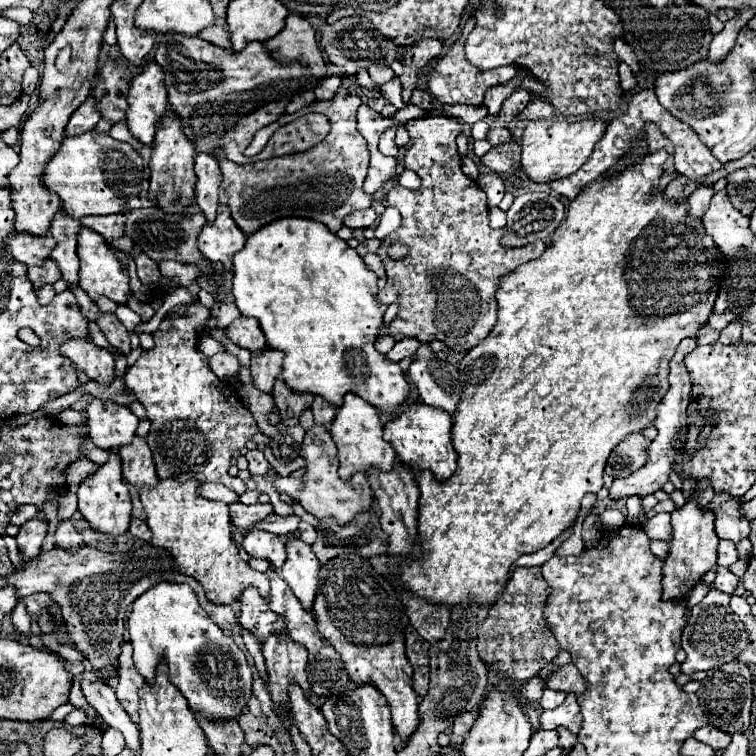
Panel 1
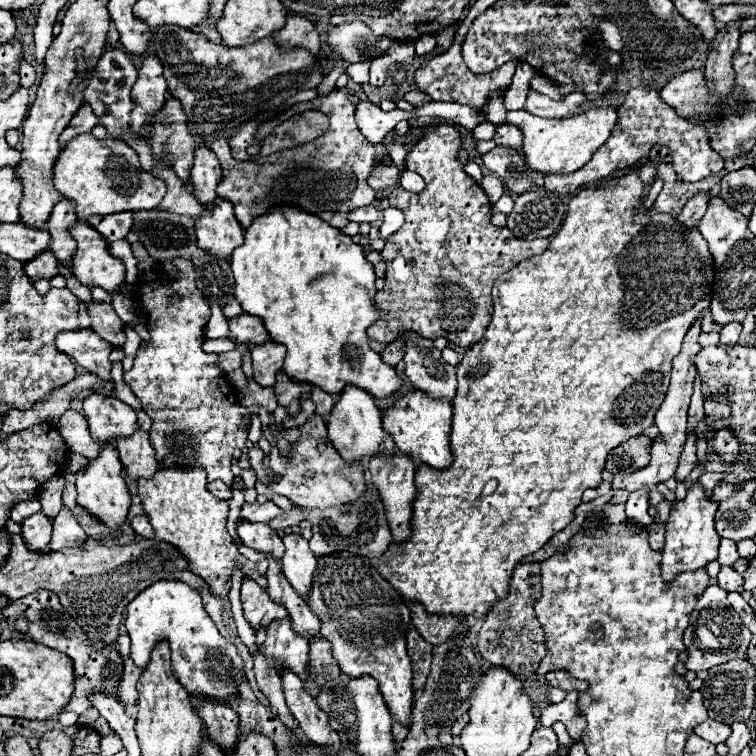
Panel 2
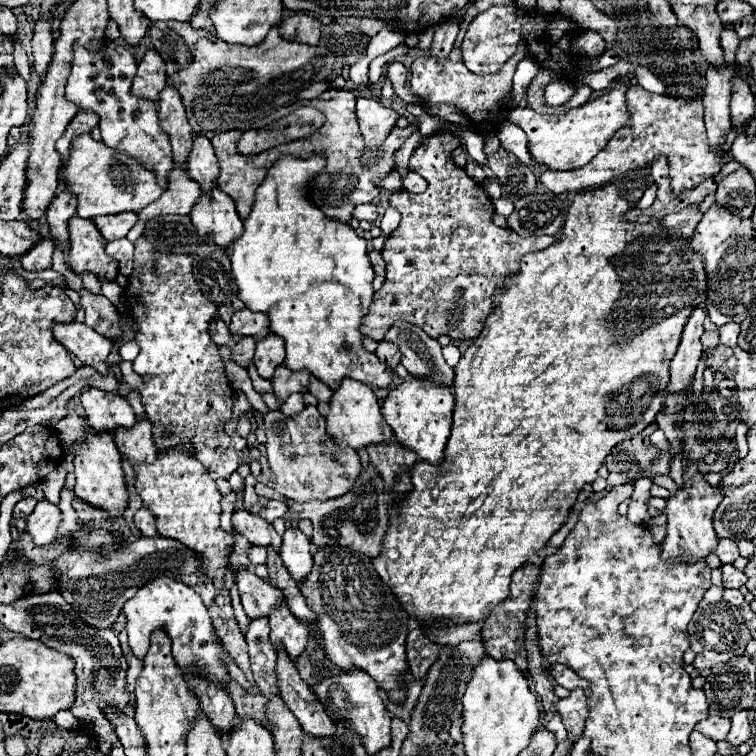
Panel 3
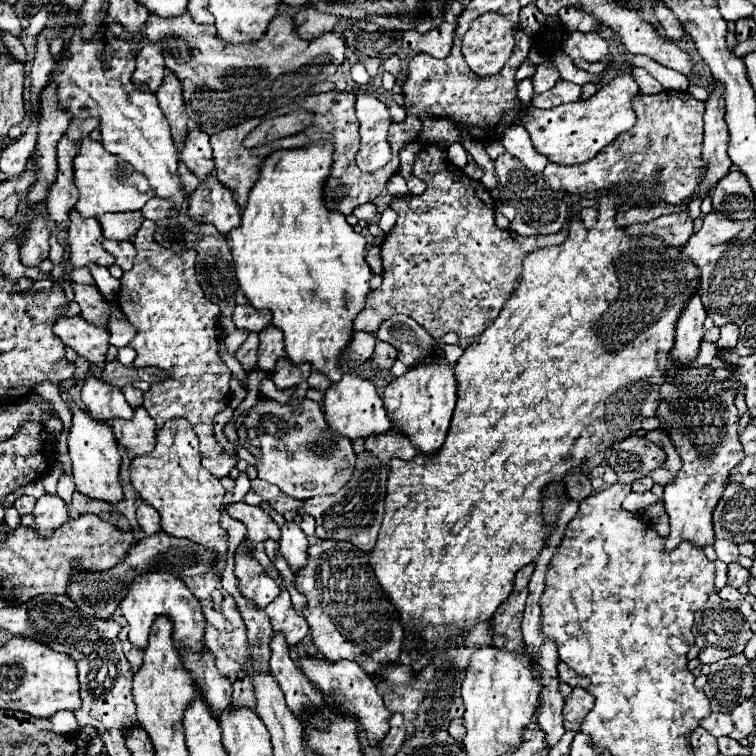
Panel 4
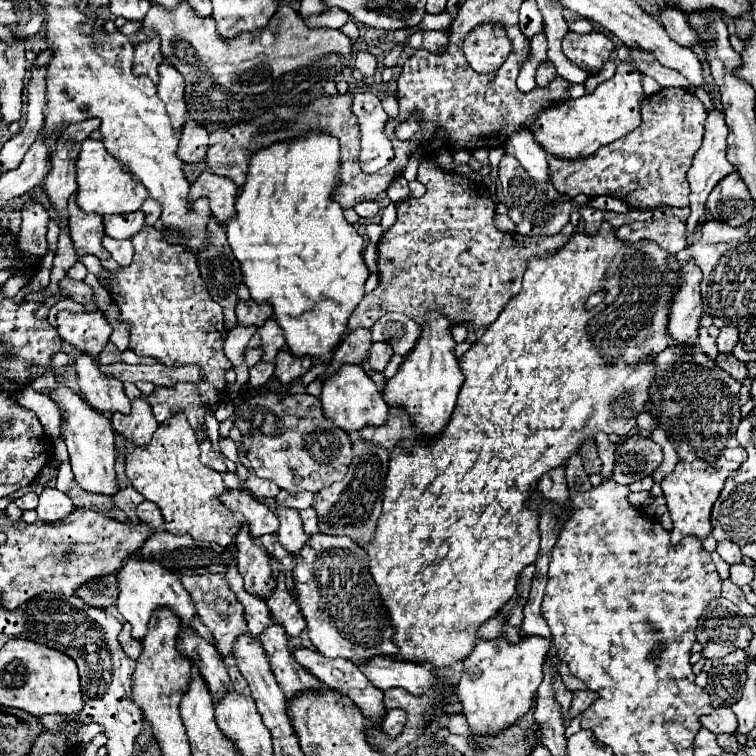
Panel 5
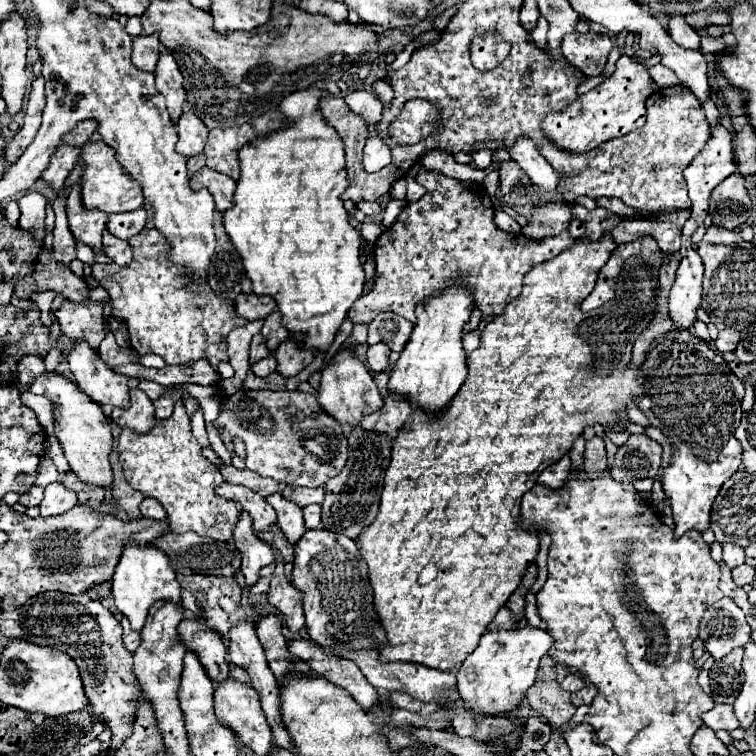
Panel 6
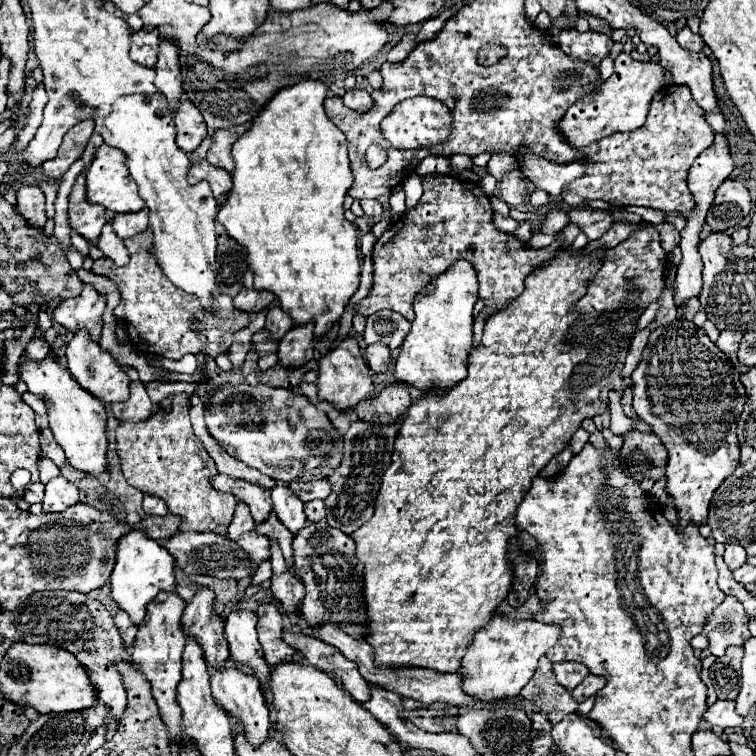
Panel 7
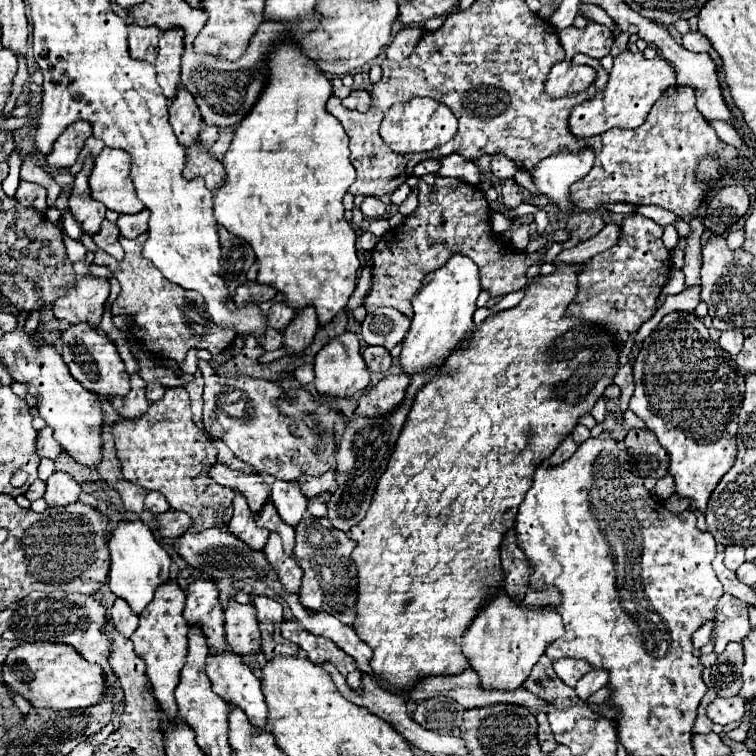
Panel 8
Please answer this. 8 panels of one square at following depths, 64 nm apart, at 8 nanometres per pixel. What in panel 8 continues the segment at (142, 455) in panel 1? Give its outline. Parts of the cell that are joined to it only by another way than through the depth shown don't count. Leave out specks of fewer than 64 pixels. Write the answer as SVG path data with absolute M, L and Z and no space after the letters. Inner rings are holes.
M132 374L130 376L130 394L124 398L116 398L112 400L114 410L118 412L120 418L138 418L144 416L144 412L150 408L150 400L146 398L146 382L138 376Z

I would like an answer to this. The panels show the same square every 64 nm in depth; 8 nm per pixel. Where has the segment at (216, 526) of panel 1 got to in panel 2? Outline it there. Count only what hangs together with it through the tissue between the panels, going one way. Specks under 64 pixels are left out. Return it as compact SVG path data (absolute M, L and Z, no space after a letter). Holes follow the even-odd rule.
M158 468L158 474L152 480L138 480L138 496L156 532L154 538L178 548L188 562L188 570L200 576L214 596L228 596L232 588L232 572L236 566L244 570L244 578L252 578L262 588L266 588L266 578L260 572L252 574L256 572L256 566L252 566L252 562L248 562L238 552L236 542L226 530L228 502L212 496L206 490L206 484L208 480L202 468Z

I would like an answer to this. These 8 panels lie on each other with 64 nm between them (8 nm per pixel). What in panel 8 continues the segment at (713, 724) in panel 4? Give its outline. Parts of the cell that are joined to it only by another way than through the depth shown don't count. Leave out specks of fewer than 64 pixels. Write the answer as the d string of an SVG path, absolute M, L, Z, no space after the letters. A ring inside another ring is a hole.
M732 696L732 698L716 698L708 708L706 708L706 716L716 722L716 724L732 724L732 722L740 722L746 714L746 706L744 700L740 700L740 696Z

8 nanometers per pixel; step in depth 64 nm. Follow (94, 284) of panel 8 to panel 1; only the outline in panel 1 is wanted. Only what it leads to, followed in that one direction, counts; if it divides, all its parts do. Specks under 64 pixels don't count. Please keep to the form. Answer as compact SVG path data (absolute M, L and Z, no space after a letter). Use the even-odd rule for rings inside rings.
M68 340L62 344L60 352L70 358L90 380L100 384L110 384L114 380L114 356L108 350L96 348L94 342Z

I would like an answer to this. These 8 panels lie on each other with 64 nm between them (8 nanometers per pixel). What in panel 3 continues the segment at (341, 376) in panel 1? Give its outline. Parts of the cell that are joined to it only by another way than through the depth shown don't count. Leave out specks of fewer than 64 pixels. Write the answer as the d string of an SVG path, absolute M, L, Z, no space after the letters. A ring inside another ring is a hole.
M282 156L282 160L272 166L272 172L268 172L264 184L256 192L256 204L252 206L248 220L244 220L244 234L230 250L238 298L248 310L268 314L270 332L286 342L286 368L294 372L308 370L330 390L336 390L344 378L358 380L372 388L390 388L394 380L392 370L384 366L376 354L364 350L364 336L360 334L360 326L374 296L374 270L366 250L368 242L348 224L328 220L318 208L312 208L304 196L304 184L308 184L320 168L324 168L322 156L312 156L312 160L292 160L292 156Z

